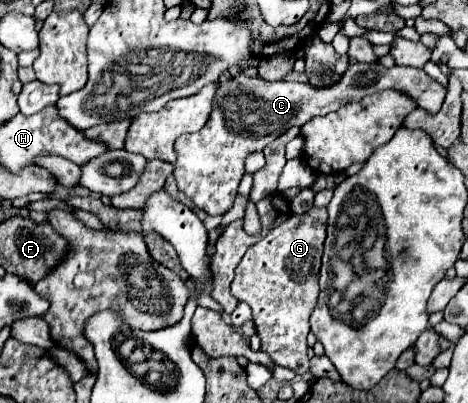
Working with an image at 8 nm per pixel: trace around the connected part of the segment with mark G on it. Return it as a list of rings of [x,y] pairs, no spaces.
[[[312,208],[302,216],[292,214],[286,222],[272,228],[268,236],[248,248],[232,282],[232,296],[252,308],[256,332],[262,340],[262,352],[277,365],[299,375],[310,367],[310,358],[306,356],[306,336],[310,332],[308,318],[320,292],[318,272],[327,219],[326,208]]]

